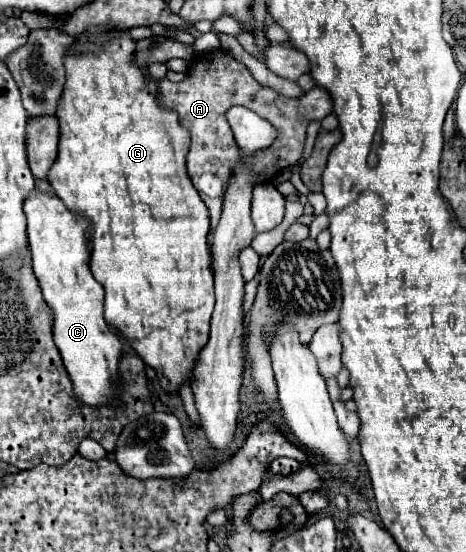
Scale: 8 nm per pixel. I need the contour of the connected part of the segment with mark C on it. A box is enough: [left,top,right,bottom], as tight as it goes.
[23,190,123,404]

